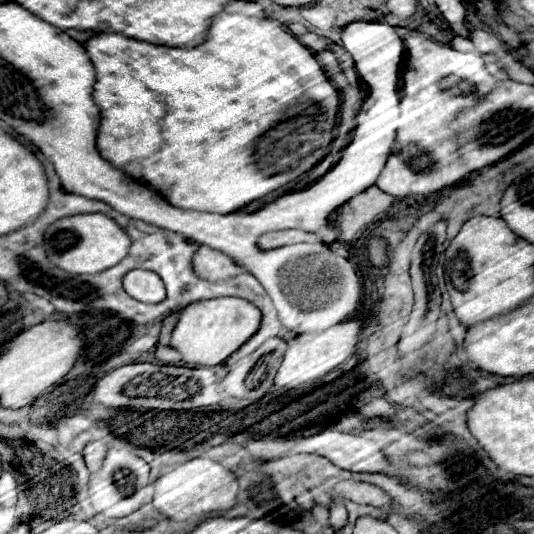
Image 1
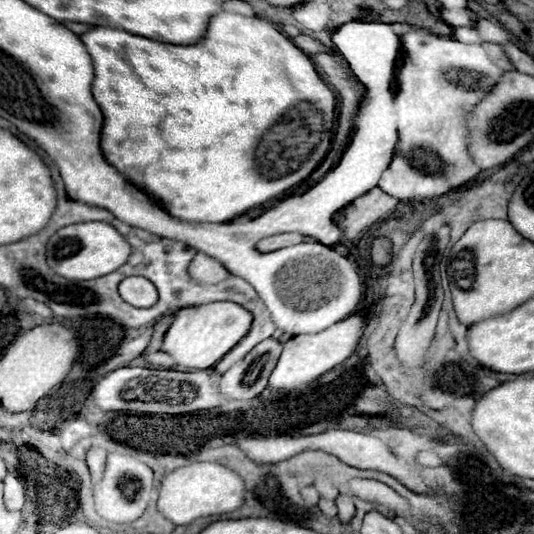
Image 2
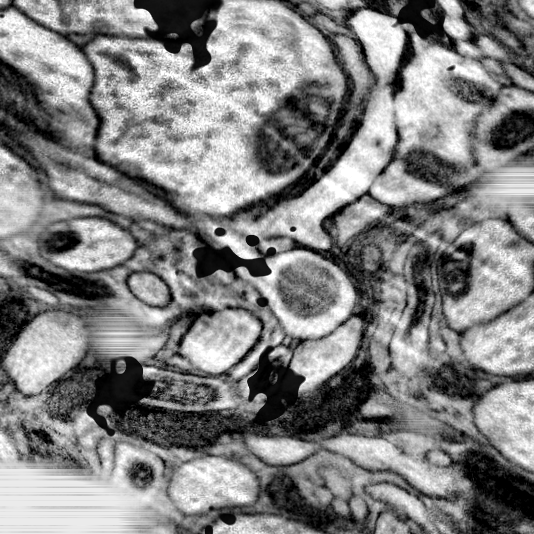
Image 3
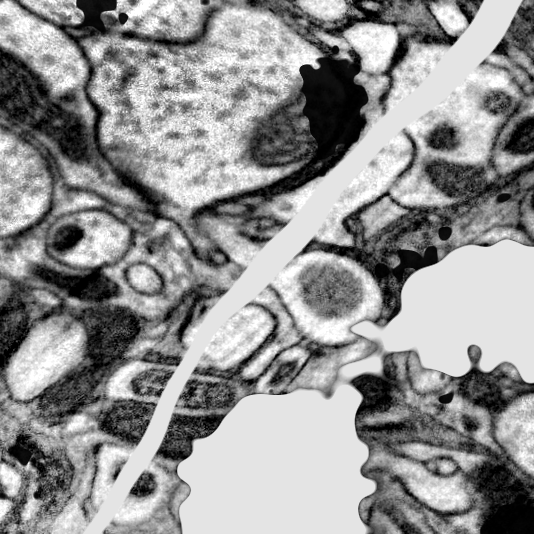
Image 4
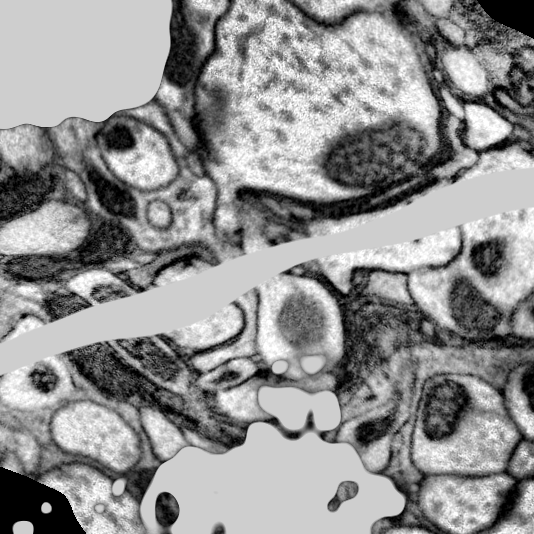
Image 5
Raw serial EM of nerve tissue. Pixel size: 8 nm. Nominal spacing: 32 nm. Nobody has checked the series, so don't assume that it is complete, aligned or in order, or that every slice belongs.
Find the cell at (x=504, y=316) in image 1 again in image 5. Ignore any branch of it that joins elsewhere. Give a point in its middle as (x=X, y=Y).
(x=457, y=506)

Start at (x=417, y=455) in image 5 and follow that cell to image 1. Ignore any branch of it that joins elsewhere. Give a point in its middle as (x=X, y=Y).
(x=500, y=266)

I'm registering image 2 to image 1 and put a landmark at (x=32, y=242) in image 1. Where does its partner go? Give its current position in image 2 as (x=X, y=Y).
(x=33, y=249)

